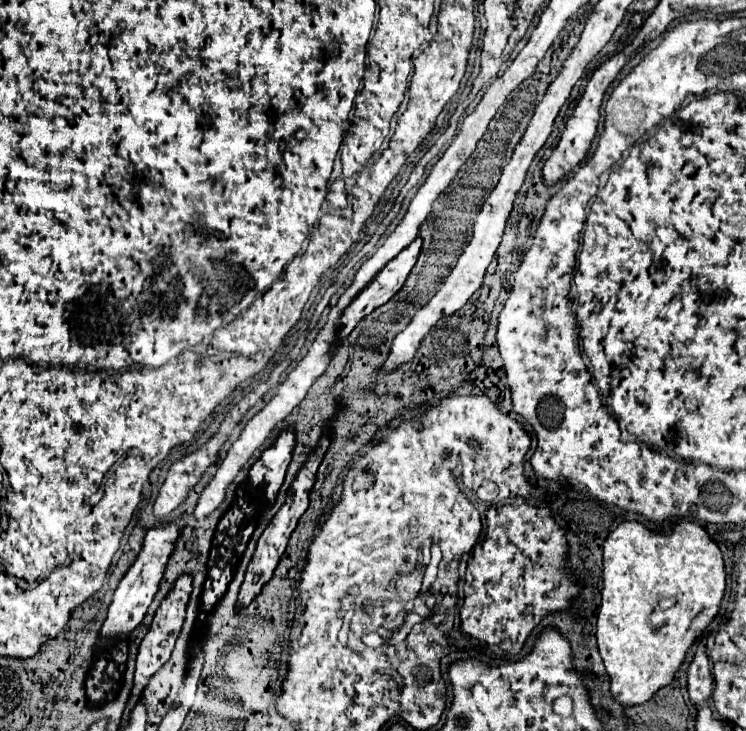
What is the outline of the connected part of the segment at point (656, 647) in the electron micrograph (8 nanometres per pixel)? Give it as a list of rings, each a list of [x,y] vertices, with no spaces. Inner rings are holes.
[[[680,520],[668,536],[654,534],[638,522],[622,522],[604,542],[602,572],[604,588],[596,622],[596,638],[610,676],[610,690],[614,700],[624,706],[642,704],[674,680],[688,648],[720,612],[726,590],[724,558],[716,542],[696,522]],[[662,598],[674,598],[674,606],[662,608]]]

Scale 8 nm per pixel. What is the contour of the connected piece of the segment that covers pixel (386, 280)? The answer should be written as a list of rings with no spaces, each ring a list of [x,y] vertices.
[[[418,236],[396,258],[392,258],[380,270],[380,274],[352,300],[352,304],[344,310],[340,318],[340,332],[338,332],[340,338],[348,336],[364,316],[368,316],[374,308],[386,304],[404,286],[410,270],[418,260],[420,248],[422,248],[422,238]]]

